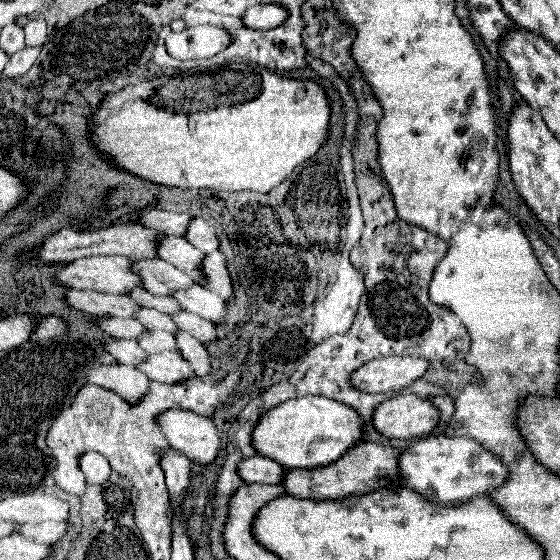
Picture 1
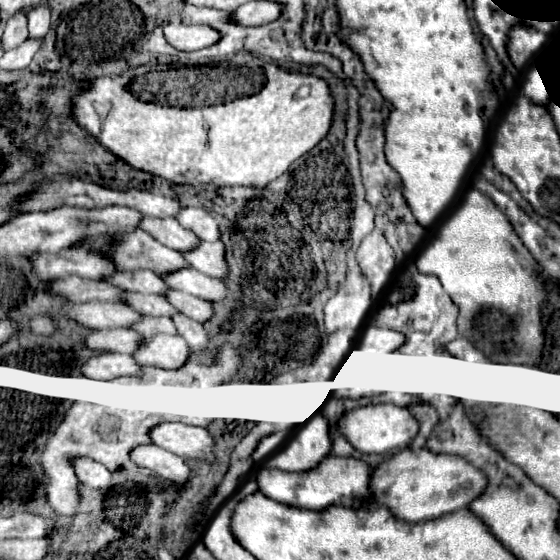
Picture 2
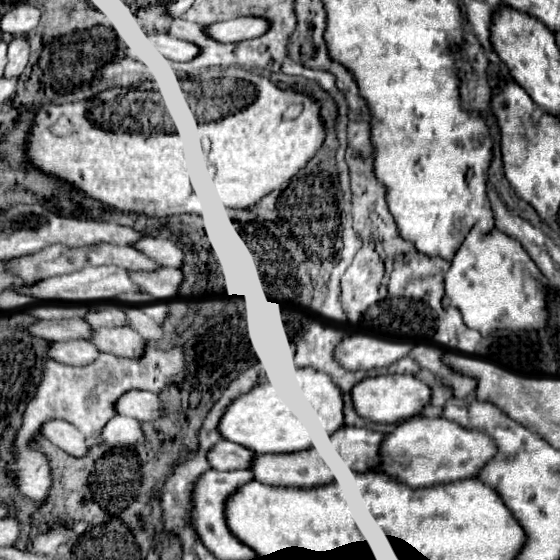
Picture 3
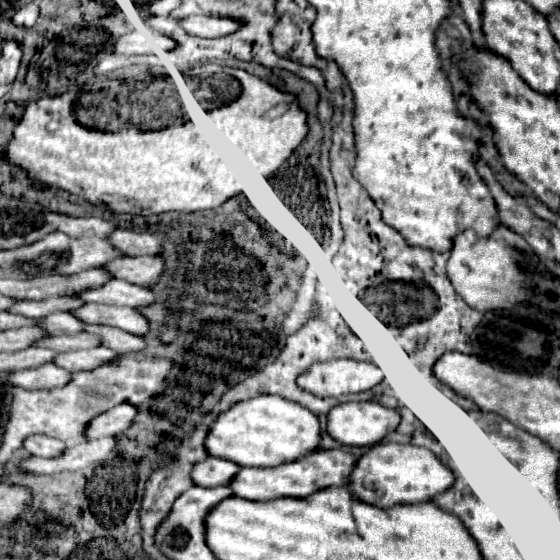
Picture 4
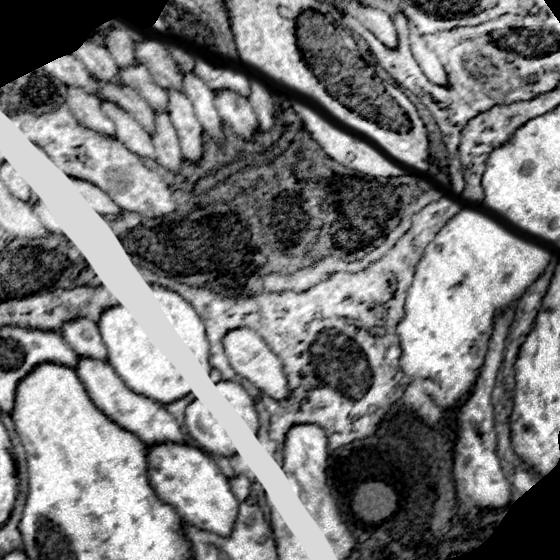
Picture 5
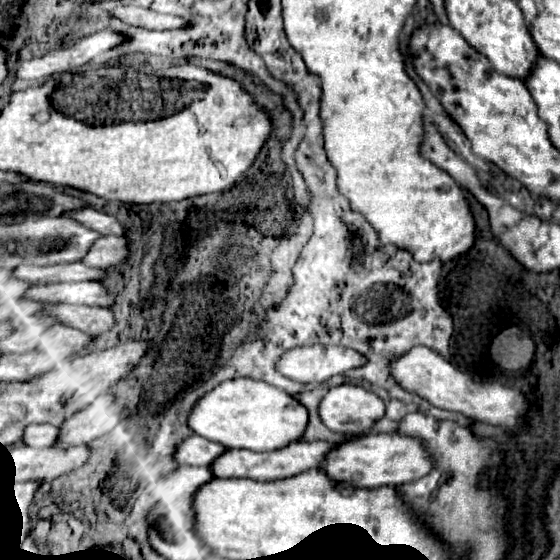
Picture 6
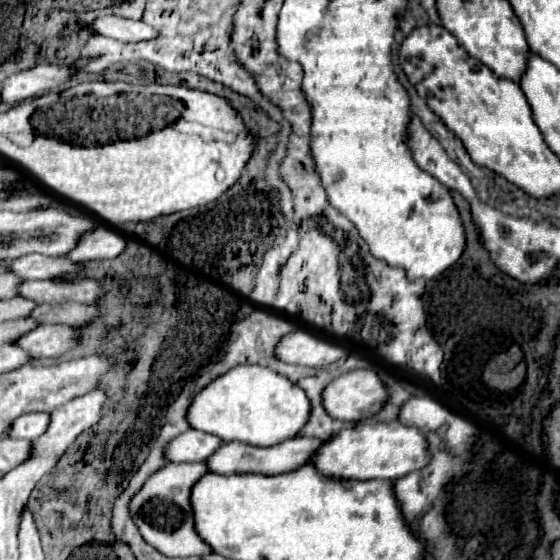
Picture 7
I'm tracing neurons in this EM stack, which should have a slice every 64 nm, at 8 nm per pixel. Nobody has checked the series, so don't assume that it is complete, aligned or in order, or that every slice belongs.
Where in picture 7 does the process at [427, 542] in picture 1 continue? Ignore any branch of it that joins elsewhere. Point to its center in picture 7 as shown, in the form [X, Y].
[341, 545]

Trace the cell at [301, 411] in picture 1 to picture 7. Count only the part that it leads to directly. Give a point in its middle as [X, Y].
[247, 404]

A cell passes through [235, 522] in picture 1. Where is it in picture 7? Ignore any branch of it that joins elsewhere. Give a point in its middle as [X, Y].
[161, 509]

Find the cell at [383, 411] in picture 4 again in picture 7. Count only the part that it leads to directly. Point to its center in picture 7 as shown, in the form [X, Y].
[356, 396]

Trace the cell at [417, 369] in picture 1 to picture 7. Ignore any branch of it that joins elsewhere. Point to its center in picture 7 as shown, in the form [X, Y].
[311, 347]

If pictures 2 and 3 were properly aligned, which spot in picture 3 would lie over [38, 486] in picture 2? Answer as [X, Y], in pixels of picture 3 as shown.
[27, 462]

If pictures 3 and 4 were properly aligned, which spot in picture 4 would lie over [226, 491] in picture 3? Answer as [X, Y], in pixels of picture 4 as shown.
[217, 512]

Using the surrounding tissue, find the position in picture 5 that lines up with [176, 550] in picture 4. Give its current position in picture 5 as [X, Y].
[1, 369]

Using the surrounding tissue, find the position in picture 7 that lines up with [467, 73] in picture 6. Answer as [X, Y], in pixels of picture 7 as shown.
[468, 83]

